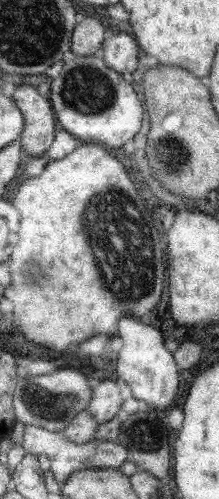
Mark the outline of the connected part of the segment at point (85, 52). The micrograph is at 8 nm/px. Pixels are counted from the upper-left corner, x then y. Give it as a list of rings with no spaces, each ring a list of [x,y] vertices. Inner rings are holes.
[[[87,17],[85,21],[77,23],[77,31],[73,33],[73,56],[93,56],[104,43],[105,27],[93,19]]]

